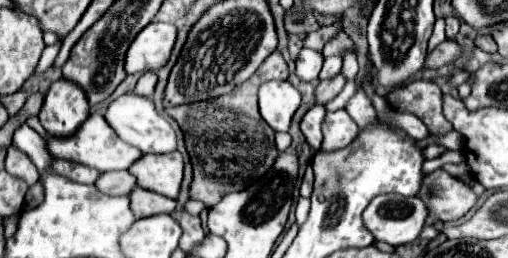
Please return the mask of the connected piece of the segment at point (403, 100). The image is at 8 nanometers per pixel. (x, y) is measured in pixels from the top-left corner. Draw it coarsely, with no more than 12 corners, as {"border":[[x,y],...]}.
{"border":[[412,80],[386,94],[394,110],[424,120],[430,136],[453,127],[439,86]]}

